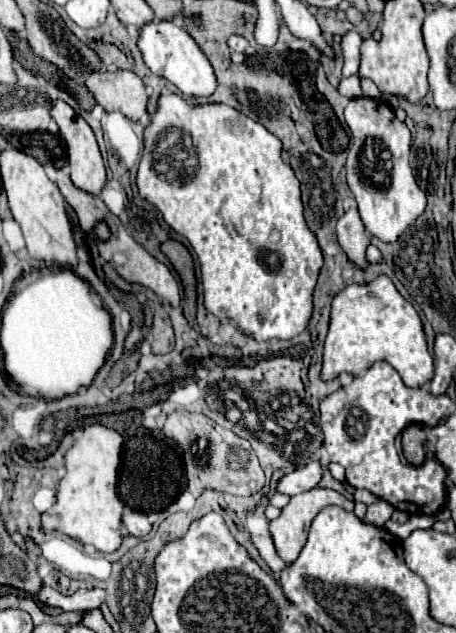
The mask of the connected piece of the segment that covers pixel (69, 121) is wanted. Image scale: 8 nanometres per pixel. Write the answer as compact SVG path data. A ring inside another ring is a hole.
M55 101L53 107L51 107L51 117L55 119L55 123L59 125L59 131L67 143L67 153L69 153L69 167L71 167L71 181L87 191L87 193L93 193L93 195L99 195L99 191L103 189L105 185L105 165L103 165L103 159L101 159L101 153L99 153L99 147L97 147L97 141L93 137L93 131L91 127L87 125L87 121L77 115L65 101Z

